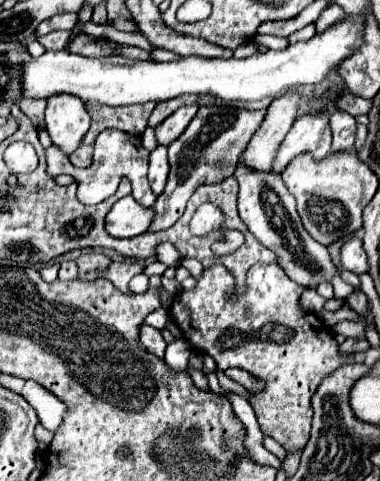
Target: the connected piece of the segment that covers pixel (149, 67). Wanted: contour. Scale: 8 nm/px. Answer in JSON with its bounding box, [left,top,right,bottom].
[20,16,362,106]

